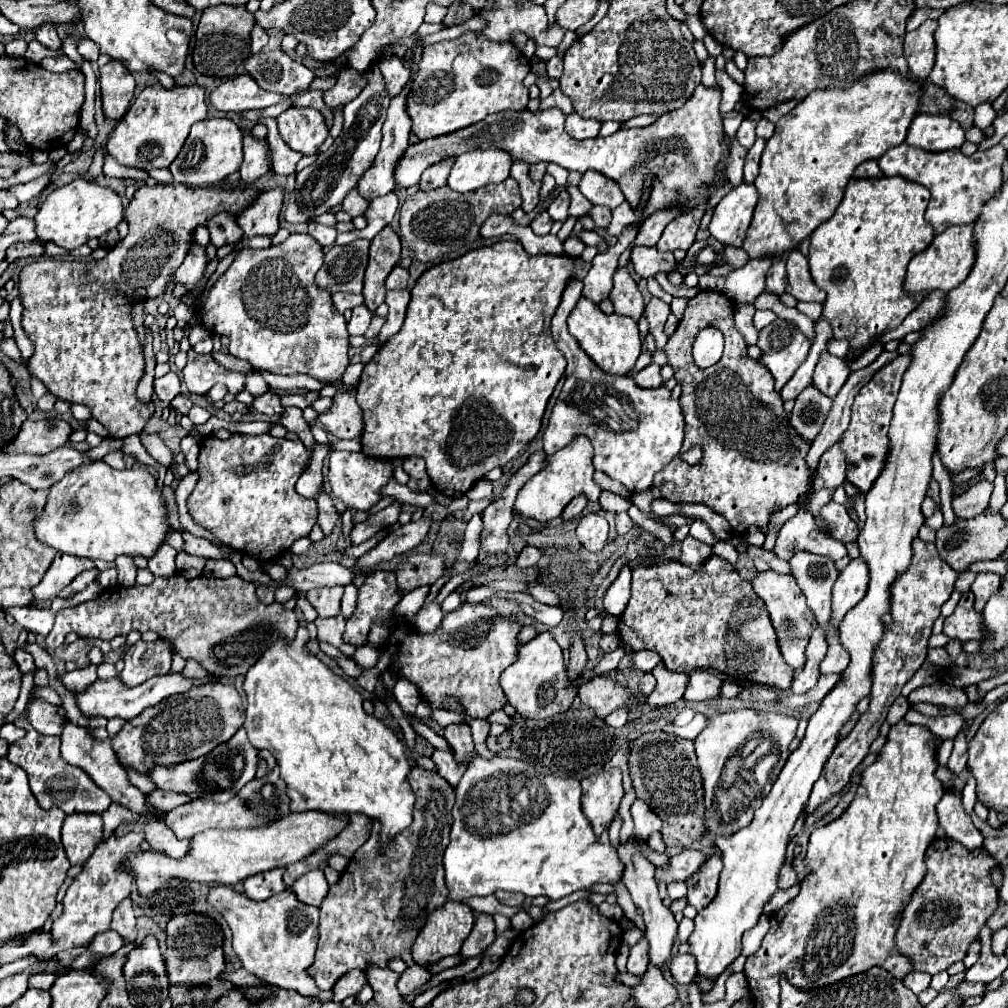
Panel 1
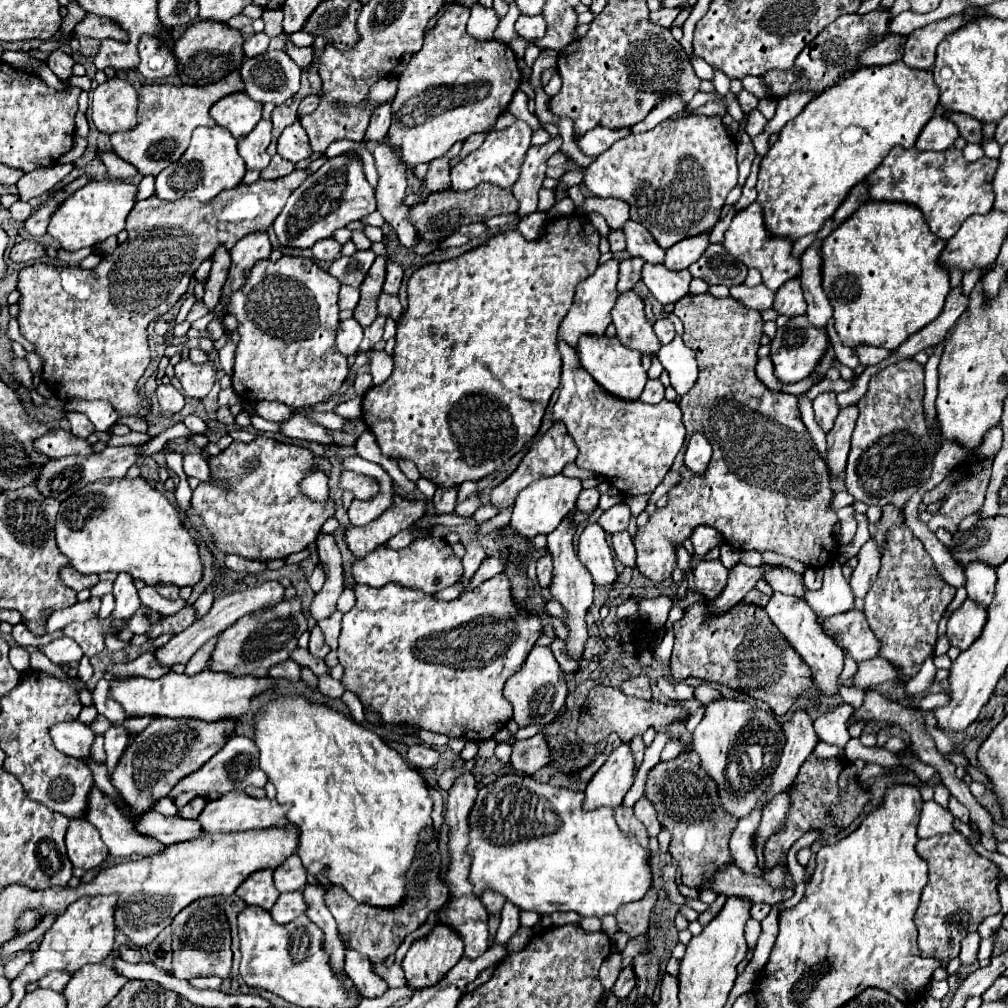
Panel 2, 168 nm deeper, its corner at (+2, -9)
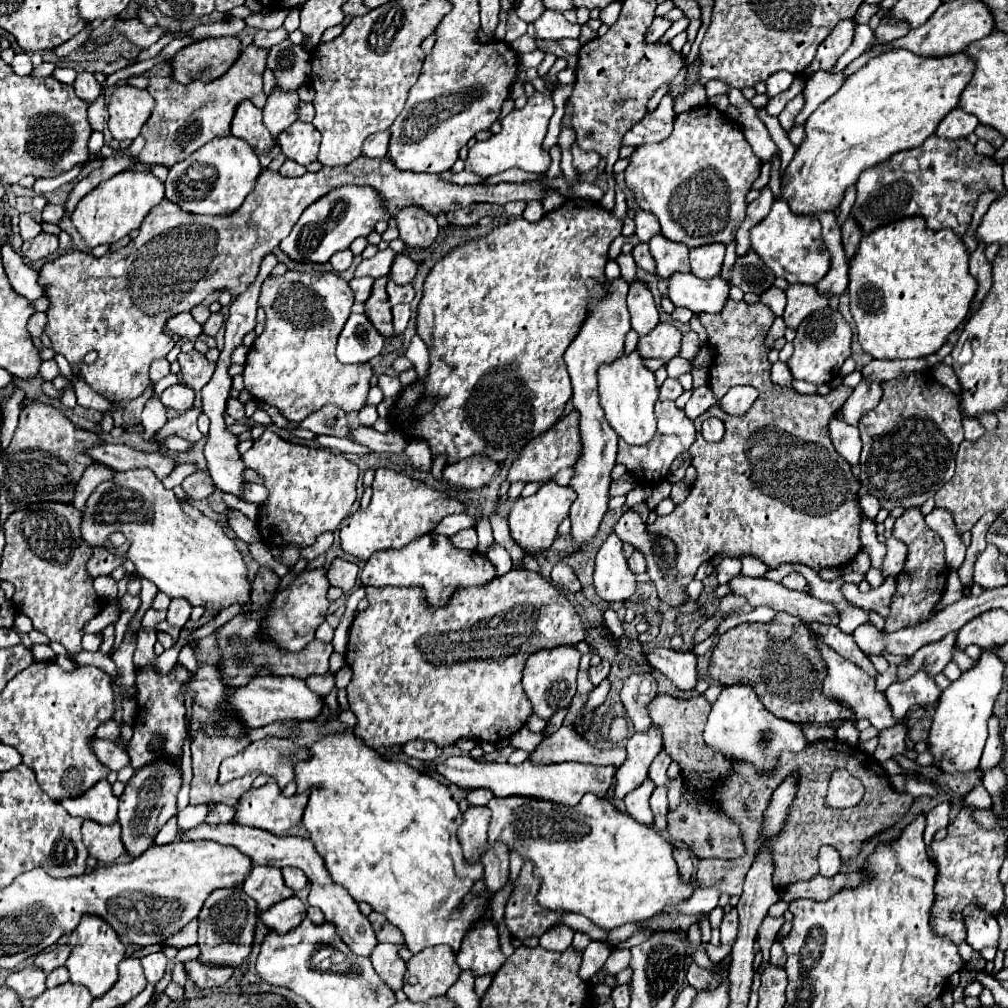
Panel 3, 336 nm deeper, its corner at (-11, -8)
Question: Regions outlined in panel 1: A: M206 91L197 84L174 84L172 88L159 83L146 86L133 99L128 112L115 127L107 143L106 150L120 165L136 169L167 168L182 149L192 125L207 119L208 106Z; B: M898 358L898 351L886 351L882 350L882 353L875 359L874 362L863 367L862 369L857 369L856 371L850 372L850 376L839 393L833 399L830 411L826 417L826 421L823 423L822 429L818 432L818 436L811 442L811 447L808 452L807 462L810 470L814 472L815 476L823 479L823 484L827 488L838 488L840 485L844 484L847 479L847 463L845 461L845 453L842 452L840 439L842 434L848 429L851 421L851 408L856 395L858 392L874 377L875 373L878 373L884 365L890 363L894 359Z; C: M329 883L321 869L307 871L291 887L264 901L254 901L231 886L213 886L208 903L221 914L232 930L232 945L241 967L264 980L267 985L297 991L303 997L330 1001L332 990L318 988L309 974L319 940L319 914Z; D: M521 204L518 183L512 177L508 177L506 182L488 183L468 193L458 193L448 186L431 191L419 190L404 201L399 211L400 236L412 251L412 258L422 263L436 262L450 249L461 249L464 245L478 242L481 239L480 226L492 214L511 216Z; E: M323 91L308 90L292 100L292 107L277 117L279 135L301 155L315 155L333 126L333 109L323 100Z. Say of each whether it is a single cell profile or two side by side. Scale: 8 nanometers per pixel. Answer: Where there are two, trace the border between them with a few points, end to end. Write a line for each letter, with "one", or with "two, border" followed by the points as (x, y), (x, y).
A: one
B: two, border (839, 442), (832, 444), (821, 455), (814, 473)
C: two, border (290, 889), (299, 901), (318, 908)
D: one
E: two, border (292, 107), (311, 106), (315, 108), (321, 113), (323, 122), (329, 128)

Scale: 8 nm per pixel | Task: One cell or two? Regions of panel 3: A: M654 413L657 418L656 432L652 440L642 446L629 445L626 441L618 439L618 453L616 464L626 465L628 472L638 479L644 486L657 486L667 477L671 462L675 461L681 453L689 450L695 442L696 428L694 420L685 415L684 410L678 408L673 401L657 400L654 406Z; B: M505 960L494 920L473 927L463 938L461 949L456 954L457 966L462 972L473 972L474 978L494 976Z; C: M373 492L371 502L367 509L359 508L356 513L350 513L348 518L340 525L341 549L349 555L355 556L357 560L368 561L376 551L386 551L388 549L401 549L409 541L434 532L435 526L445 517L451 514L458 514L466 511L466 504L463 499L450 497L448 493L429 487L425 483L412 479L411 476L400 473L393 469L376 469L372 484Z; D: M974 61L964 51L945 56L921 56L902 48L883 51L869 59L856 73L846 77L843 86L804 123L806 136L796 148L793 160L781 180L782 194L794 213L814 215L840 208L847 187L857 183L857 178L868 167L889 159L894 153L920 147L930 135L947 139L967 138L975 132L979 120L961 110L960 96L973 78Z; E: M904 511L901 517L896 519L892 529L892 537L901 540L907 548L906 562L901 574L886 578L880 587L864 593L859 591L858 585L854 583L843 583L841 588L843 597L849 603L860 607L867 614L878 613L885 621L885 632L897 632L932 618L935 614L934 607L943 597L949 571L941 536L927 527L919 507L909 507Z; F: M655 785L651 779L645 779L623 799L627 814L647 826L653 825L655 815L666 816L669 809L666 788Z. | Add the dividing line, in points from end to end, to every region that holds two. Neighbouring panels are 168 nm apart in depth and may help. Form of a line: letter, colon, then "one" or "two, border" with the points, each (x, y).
A: one
B: one
C: one
D: two, border (958, 106), (955, 106), (938, 123), (934, 131), (935, 133)
E: two, border (897, 576), (895, 590), (886, 619)
F: two, border (655, 786), (649, 797), (649, 807), (654, 815)

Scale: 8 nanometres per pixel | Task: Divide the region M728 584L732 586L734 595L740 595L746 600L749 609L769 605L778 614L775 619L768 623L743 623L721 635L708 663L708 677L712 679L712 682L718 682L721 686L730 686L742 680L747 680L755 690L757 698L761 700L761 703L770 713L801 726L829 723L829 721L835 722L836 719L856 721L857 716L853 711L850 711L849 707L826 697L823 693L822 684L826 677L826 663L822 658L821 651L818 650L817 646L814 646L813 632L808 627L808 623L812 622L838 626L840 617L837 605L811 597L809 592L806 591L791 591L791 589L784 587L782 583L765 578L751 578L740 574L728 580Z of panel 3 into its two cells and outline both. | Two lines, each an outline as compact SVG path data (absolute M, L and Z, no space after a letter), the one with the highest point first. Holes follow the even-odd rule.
M740 574L733 579L728 580L728 584L732 586L732 593L740 595L747 602L747 607L753 609L761 605L769 605L776 612L789 613L801 618L806 624L816 622L820 624L831 624L838 626L840 621L839 608L835 603L821 601L815 597L811 597L806 591L791 591L784 587L782 583L771 581L765 578L751 578Z
M778 612L777 617L768 623L737 625L718 639L708 663L708 677L721 686L749 681L757 698L770 713L801 726L835 722L836 719L856 721L857 716L849 707L823 693L826 663L821 651L814 646L812 634L801 618L784 612Z

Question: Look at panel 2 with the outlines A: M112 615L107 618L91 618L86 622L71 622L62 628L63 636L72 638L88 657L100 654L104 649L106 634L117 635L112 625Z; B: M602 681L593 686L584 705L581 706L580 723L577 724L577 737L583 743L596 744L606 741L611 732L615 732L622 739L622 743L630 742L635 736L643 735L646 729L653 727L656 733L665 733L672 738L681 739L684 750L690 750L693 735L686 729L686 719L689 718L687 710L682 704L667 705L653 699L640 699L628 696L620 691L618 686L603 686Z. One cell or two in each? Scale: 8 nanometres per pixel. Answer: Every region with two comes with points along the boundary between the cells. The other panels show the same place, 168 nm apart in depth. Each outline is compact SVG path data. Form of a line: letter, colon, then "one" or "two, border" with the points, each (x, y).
A: one
B: one

